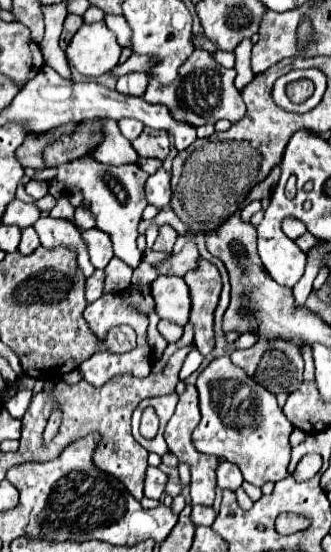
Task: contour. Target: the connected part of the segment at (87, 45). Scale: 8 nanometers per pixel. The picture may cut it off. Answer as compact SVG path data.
M104 21L82 25L66 47L68 61L72 67L86 75L98 77L108 73L120 57L122 47L116 41L116 35L106 27Z

